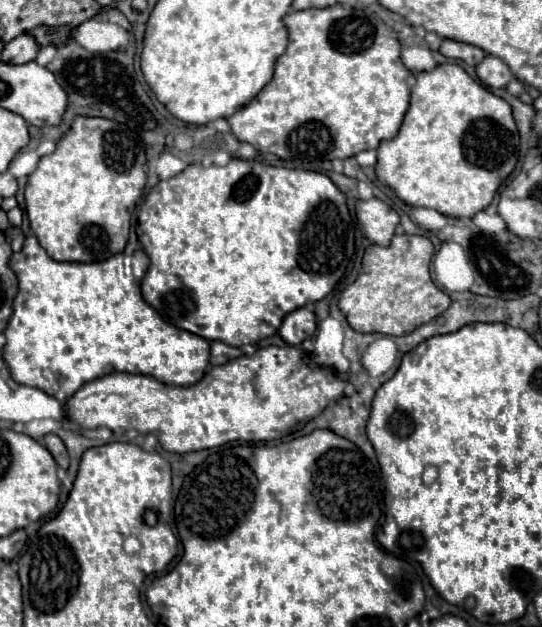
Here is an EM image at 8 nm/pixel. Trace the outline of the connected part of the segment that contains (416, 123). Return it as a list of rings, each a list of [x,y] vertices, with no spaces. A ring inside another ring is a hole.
[[[441,64],[437,66],[435,70],[431,72],[421,72],[417,76],[417,82],[415,86],[411,88],[411,104],[409,104],[409,110],[403,118],[403,124],[397,132],[395,138],[391,140],[383,140],[377,148],[377,166],[375,166],[375,172],[377,172],[377,180],[381,180],[383,184],[387,184],[395,194],[397,198],[401,198],[405,204],[409,206],[423,206],[423,208],[433,208],[445,216],[455,216],[455,218],[461,218],[461,216],[467,216],[467,218],[473,218],[477,212],[485,210],[493,198],[495,198],[495,192],[499,190],[499,186],[505,182],[505,178],[515,170],[519,162],[519,130],[517,130],[517,124],[515,124],[515,118],[513,118],[513,110],[509,106],[509,102],[505,102],[503,98],[495,96],[489,88],[485,88],[483,84],[475,82],[459,64]]]

